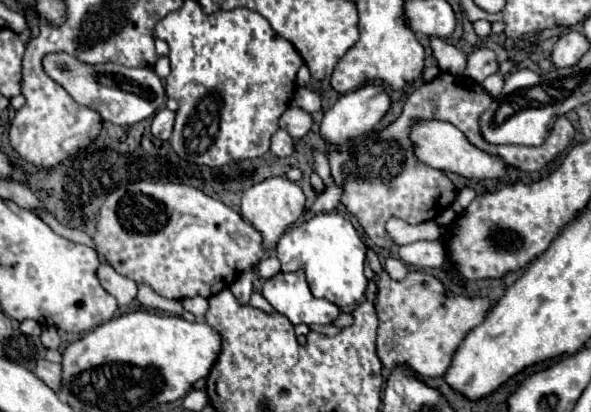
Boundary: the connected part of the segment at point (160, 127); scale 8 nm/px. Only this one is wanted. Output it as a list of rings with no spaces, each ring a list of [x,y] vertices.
[[[164,108],[164,110],[156,112],[156,116],[152,120],[152,134],[160,140],[168,140],[172,136],[172,126],[174,126],[174,112]]]

